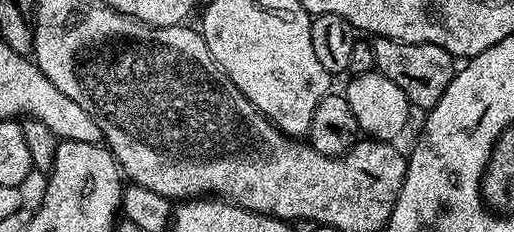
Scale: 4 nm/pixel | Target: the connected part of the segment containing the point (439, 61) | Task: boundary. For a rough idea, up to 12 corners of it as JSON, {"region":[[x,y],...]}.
{"region":[[375,37],[374,68],[416,110],[431,110],[455,74],[451,53]]}

